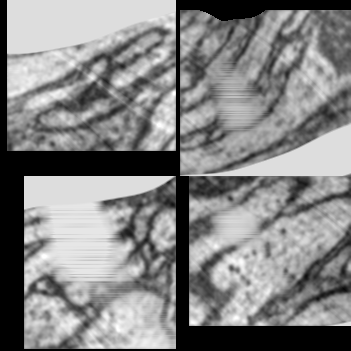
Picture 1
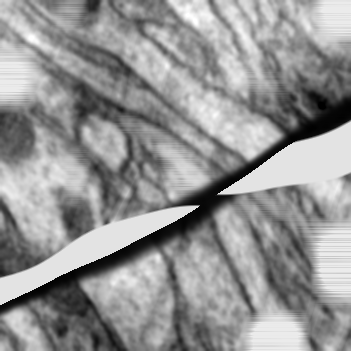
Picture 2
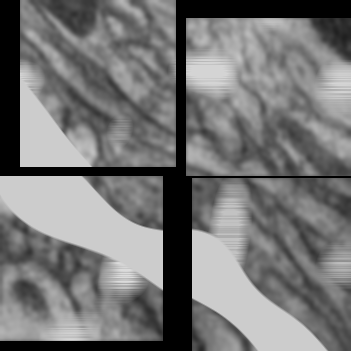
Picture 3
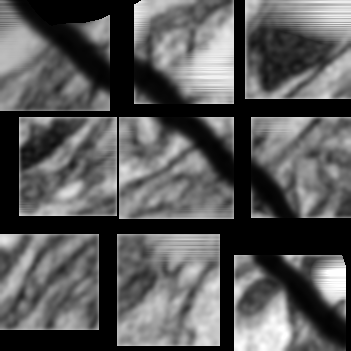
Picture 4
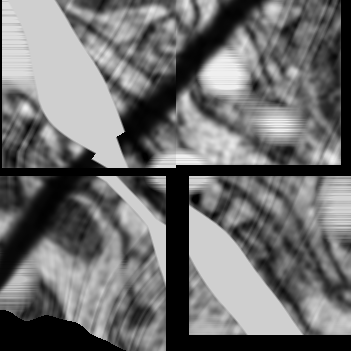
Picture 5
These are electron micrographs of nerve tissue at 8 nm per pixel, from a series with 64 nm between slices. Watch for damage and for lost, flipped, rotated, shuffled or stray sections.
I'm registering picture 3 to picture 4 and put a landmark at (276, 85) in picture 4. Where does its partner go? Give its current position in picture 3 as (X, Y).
(73, 30)

